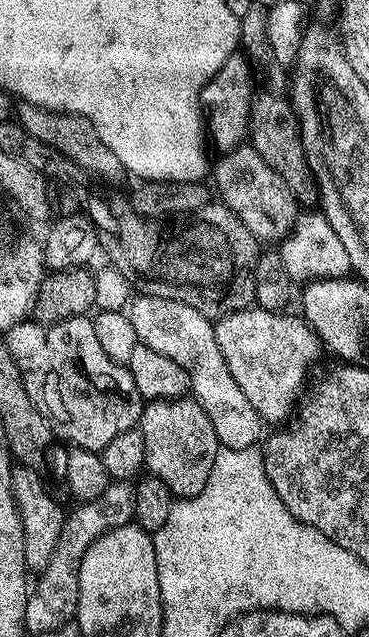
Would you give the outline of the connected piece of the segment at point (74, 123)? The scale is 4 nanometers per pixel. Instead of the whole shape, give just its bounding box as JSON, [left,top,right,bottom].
[16,103,127,187]

